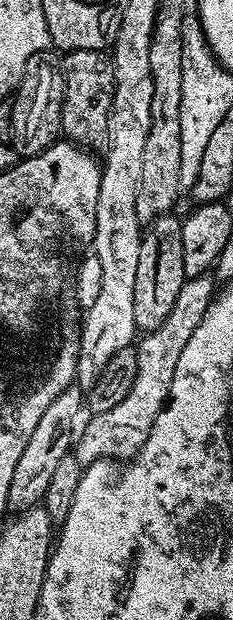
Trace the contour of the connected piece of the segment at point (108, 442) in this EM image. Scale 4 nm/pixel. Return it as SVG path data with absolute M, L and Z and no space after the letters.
M209 274L188 277L183 288L179 290L179 298L175 298L175 306L171 306L171 314L163 318L163 322L155 331L144 333L136 341L137 369L127 396L115 406L111 406L111 410L90 415L85 429L83 424L76 437L75 455L82 466L94 464L102 458L128 462L140 452L151 434L155 418L165 409L171 382L175 378L175 366L179 366L179 357L187 347L191 334L195 334L195 326L199 326L199 322L203 322L207 314L215 295L213 284L215 285L214 277Z

